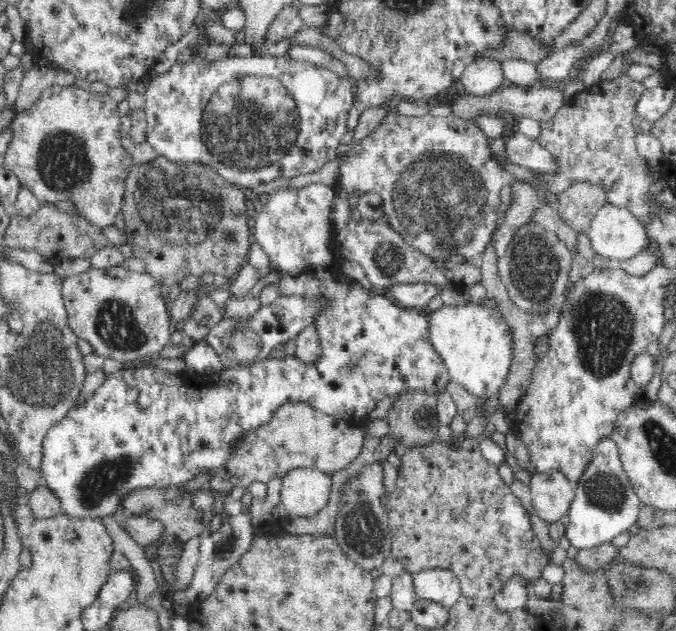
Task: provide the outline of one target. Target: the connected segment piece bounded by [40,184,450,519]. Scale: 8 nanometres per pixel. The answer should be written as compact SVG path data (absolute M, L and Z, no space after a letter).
M308 184L305 190L292 190L280 188L274 194L268 197L268 201L262 205L262 212L253 213L252 220L254 225L254 240L256 244L262 246L262 250L266 252L269 258L269 266L272 274L278 276L278 294L280 297L300 297L314 301L320 301L319 309L313 316L311 324L315 328L316 336L319 338L321 346L321 354L319 359L306 366L302 364L295 355L286 355L284 358L266 358L264 360L256 360L251 365L237 365L227 368L222 368L220 371L210 373L210 376L195 376L194 373L189 373L187 376L176 374L172 375L160 368L122 368L115 373L111 373L102 382L93 395L86 399L77 407L74 407L58 424L51 428L47 433L47 438L44 443L44 462L40 473L43 481L48 487L56 491L56 495L62 501L62 511L68 512L72 516L88 516L103 518L110 516L110 514L119 514L121 512L120 504L121 498L131 490L140 487L165 487L168 485L179 485L180 483L192 480L192 478L200 474L211 475L211 472L224 464L226 457L229 456L229 448L232 443L239 441L244 432L260 426L265 423L272 413L284 403L289 401L300 401L311 404L316 410L328 414L337 419L362 418L372 410L374 410L380 400L392 398L396 394L408 392L408 390L420 390L429 393L442 392L449 383L449 372L442 360L442 357L436 352L432 346L428 330L429 315L424 310L419 310L414 307L403 307L396 303L386 291L370 290L366 286L354 286L354 284L344 284L338 280L341 265L339 259L341 258L339 244L336 239L336 229L333 228L333 207L335 198L335 190L333 187L328 187L328 184Z

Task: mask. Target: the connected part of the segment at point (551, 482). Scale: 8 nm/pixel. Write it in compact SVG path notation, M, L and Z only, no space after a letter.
M560 469L532 472L528 488L533 508L548 523L558 521L568 512L575 495L575 485Z

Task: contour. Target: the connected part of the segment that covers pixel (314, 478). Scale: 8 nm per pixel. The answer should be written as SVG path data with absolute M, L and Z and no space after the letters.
M295 468L280 477L280 501L287 512L287 519L307 517L324 508L331 492L332 480L330 474L318 468Z

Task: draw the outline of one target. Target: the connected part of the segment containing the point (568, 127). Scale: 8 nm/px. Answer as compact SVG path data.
M634 61L626 62L623 68L622 73L620 76L616 76L616 79L614 76L610 76L610 80L600 79L598 83L586 86L582 92L565 101L550 120L541 122L542 132L540 132L538 142L544 149L549 150L553 156L557 157L561 167L556 179L543 178L547 189L557 196L574 182L588 180L592 185L605 188L607 202L628 208L643 224L647 225L651 221L652 215L655 214L650 192L653 181L649 175L648 161L636 150L635 138L638 132L648 133L652 122L639 122L635 117L634 107L645 89L642 80L652 74L652 68Z

